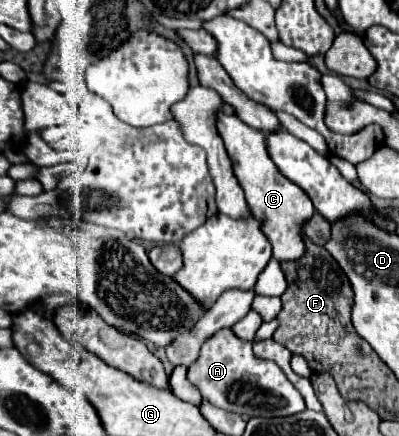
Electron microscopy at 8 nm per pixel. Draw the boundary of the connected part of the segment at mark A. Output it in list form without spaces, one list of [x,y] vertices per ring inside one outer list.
[[[232,329],[214,333],[200,347],[200,357],[188,367],[188,381],[200,389],[202,397],[212,405],[248,417],[286,417],[306,409],[304,399],[286,379],[274,361],[260,361],[252,353],[252,343],[240,341]]]

